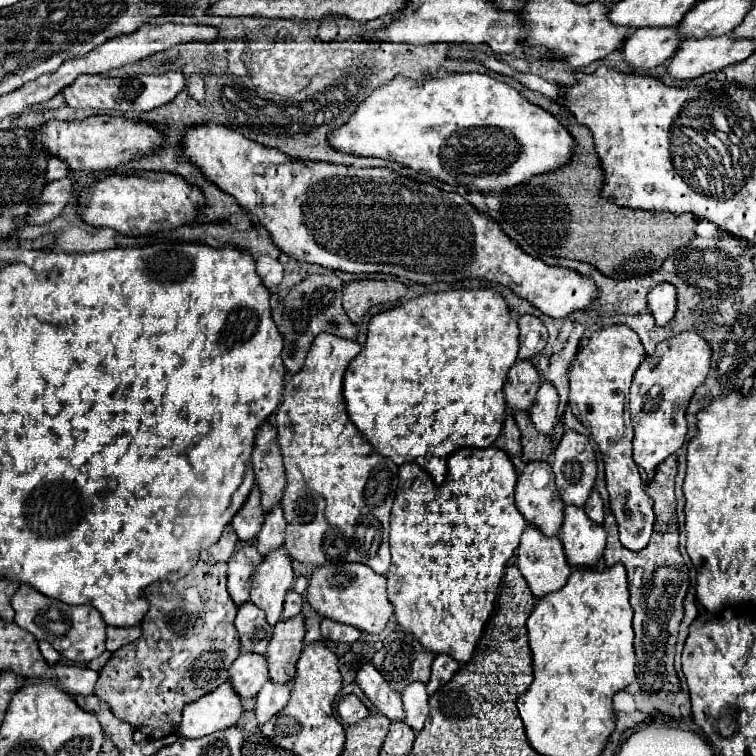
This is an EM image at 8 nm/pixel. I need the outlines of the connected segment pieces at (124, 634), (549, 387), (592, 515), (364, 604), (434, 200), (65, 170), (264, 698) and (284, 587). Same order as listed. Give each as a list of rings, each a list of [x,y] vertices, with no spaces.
[[[132,626],[132,628],[106,628],[106,650],[108,652],[116,652],[118,648],[132,644],[134,640],[138,640],[140,636],[140,628]]]
[[[544,380],[536,394],[536,402],[530,408],[530,418],[538,428],[538,432],[542,434],[552,432],[552,428],[556,426],[556,408],[558,408],[558,392],[554,384]]]
[[[592,490],[592,494],[590,494],[590,498],[588,498],[588,502],[584,504],[584,510],[586,510],[586,514],[588,514],[588,518],[590,520],[594,520],[596,524],[602,524],[602,518],[604,518],[604,514],[602,514],[602,498],[600,498],[600,494],[596,492],[596,490]]]
[[[336,564],[316,568],[310,576],[306,600],[324,618],[350,624],[362,634],[380,634],[392,618],[392,606],[386,598],[386,578],[372,572],[372,568],[366,564]]]
[[[218,122],[188,128],[184,134],[184,156],[192,160],[208,180],[218,184],[220,190],[234,196],[246,212],[254,214],[282,252],[300,262],[350,274],[384,272],[418,284],[458,282],[468,278],[498,282],[512,288],[520,298],[552,318],[566,318],[572,312],[586,310],[598,298],[592,278],[570,268],[548,266],[542,260],[528,256],[488,214],[478,212],[460,194],[444,192],[434,184],[414,182],[390,168],[354,168],[298,160],[276,148],[252,142]]]
[[[50,156],[50,160],[48,160],[48,176],[50,176],[50,182],[62,180],[62,178],[66,178],[68,174],[70,174],[68,164],[66,164],[64,160],[60,160],[58,156]]]
[[[292,678],[292,680],[284,682],[284,684],[268,680],[264,684],[264,688],[256,696],[256,718],[258,718],[258,724],[264,724],[270,716],[278,714],[288,704],[294,680],[296,678]]]
[[[284,546],[270,550],[266,556],[262,556],[262,562],[252,582],[250,600],[266,612],[270,624],[276,624],[280,620],[284,596],[292,588],[292,580],[292,560]]]

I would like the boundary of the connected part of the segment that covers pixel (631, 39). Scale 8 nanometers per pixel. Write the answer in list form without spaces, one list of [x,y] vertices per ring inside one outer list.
[[[644,28],[644,30],[634,30],[622,44],[620,52],[624,56],[624,62],[630,66],[630,68],[636,68],[636,70],[650,70],[650,68],[656,68],[660,66],[662,62],[666,62],[672,54],[674,54],[674,48],[678,46],[678,36],[674,36],[674,28]]]

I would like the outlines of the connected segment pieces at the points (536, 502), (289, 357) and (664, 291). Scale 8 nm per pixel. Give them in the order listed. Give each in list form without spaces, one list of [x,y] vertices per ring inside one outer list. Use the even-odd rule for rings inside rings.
[[[536,460],[526,462],[516,482],[516,506],[524,518],[544,534],[558,534],[564,520],[564,504],[558,496],[550,464]]]
[[[326,274],[326,276],[308,276],[300,284],[296,284],[284,300],[278,302],[278,306],[272,310],[272,318],[284,338],[284,350],[282,350],[282,360],[284,368],[294,374],[302,368],[304,358],[310,350],[312,340],[328,330],[330,334],[336,334],[346,340],[356,340],[358,330],[352,324],[352,320],[346,316],[342,308],[342,280],[336,274]]]
[[[660,282],[648,292],[648,308],[658,326],[668,324],[674,318],[676,302],[678,302],[676,288],[668,282]]]

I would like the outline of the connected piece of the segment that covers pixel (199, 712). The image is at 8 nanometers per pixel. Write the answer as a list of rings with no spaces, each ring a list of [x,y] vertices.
[[[226,680],[214,692],[202,696],[200,700],[186,704],[182,712],[182,722],[178,734],[184,738],[202,738],[210,732],[234,726],[242,714],[242,702],[232,682]]]

